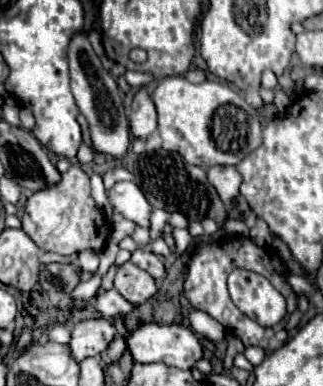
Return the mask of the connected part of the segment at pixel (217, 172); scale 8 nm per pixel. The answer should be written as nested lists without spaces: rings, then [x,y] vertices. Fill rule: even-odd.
[[[221,165],[209,167],[207,179],[209,179],[209,183],[213,183],[213,187],[217,189],[223,203],[231,203],[231,199],[235,199],[239,195],[241,175],[235,167],[221,167]]]

